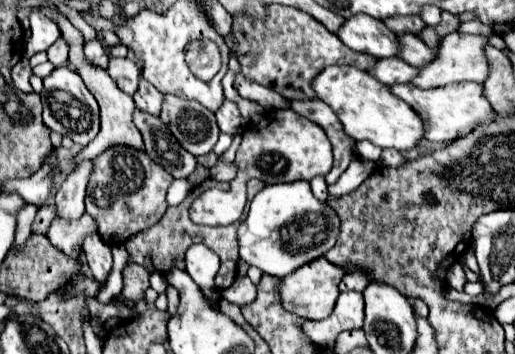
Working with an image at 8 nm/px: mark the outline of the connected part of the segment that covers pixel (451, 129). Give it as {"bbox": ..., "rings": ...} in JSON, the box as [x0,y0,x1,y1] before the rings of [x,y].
{"bbox":[390,82,496,142],"rings":[[[476,82],[448,84],[448,86],[432,88],[432,90],[422,90],[412,84],[396,84],[390,88],[398,98],[408,102],[422,116],[426,124],[426,138],[432,142],[454,142],[456,138],[470,134],[478,124],[492,122],[492,118],[496,116],[488,98],[484,98],[482,84],[476,84]]]}

